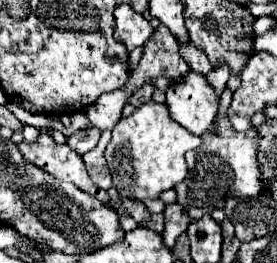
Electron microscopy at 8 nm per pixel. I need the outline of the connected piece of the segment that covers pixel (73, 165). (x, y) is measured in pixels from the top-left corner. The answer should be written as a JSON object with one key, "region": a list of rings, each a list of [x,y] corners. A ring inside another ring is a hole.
{"region":[[[41,134],[33,144],[21,142],[19,150],[23,158],[53,178],[65,178],[67,182],[73,182],[79,190],[89,192],[97,200],[101,200],[105,206],[109,206],[109,194],[105,190],[99,190],[87,176],[85,164],[77,152],[73,152],[67,144],[57,144],[47,134]]]}

